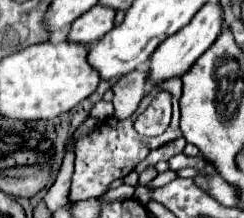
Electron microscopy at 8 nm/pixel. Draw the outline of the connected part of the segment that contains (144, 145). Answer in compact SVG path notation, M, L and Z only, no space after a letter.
M175 77L175 79L167 79L165 83L159 85L159 89L165 89L173 95L173 119L171 119L171 125L169 129L159 135L159 137L143 137L139 135L135 129L133 129L133 121L137 119L137 115L149 105L151 97L157 95L157 87L151 89L151 93L141 101L139 109L127 117L127 119L115 119L115 117L109 117L105 119L95 131L87 133L87 135L81 135L75 143L75 173L73 173L73 179L71 179L71 195L69 195L69 201L85 201L85 199L91 199L91 197L101 197L103 193L109 191L109 185L115 181L115 179L123 179L125 175L129 175L147 155L149 151L173 141L173 139L179 139L181 137L181 129L179 129L179 97L181 97L181 77Z

